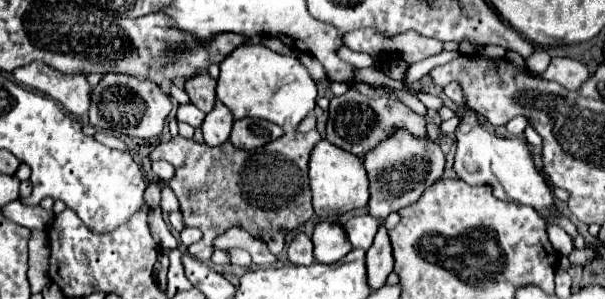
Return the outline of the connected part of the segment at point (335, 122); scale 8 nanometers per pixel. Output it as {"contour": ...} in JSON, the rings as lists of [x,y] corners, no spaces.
{"contour":[[[349,89],[345,95],[331,99],[325,139],[329,143],[361,157],[363,151],[369,151],[369,147],[375,147],[379,143],[379,139],[385,139],[385,135],[389,135],[389,131],[395,131],[397,127],[405,127],[405,129],[413,131],[413,135],[427,135],[423,115],[417,115],[403,103],[391,101],[387,97],[371,99],[371,97],[365,97],[363,93],[357,93],[355,89]]]}

